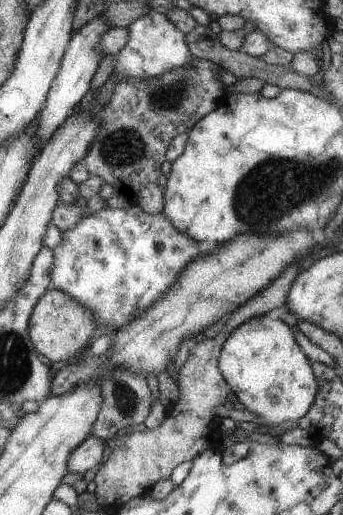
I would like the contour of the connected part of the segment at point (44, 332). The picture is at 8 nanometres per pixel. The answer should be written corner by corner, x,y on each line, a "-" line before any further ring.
51,287
37,301
29,320
29,333
36,351
43,355
51,366
61,361
70,361
82,352
97,329
97,321
89,309
79,305
75,299
61,289

